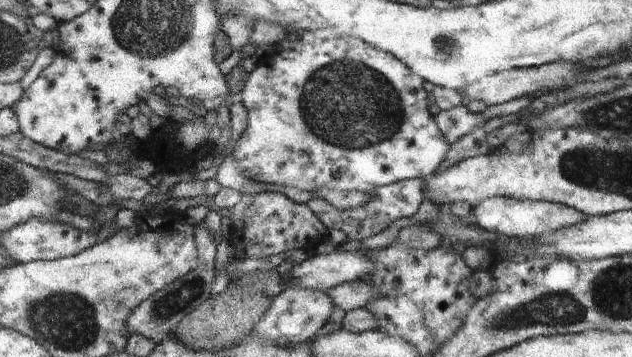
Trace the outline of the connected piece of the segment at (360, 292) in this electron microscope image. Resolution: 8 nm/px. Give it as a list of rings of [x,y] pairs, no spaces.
[[[364,280],[345,282],[327,293],[333,300],[334,307],[340,307],[345,312],[364,308],[378,296],[375,288]]]

